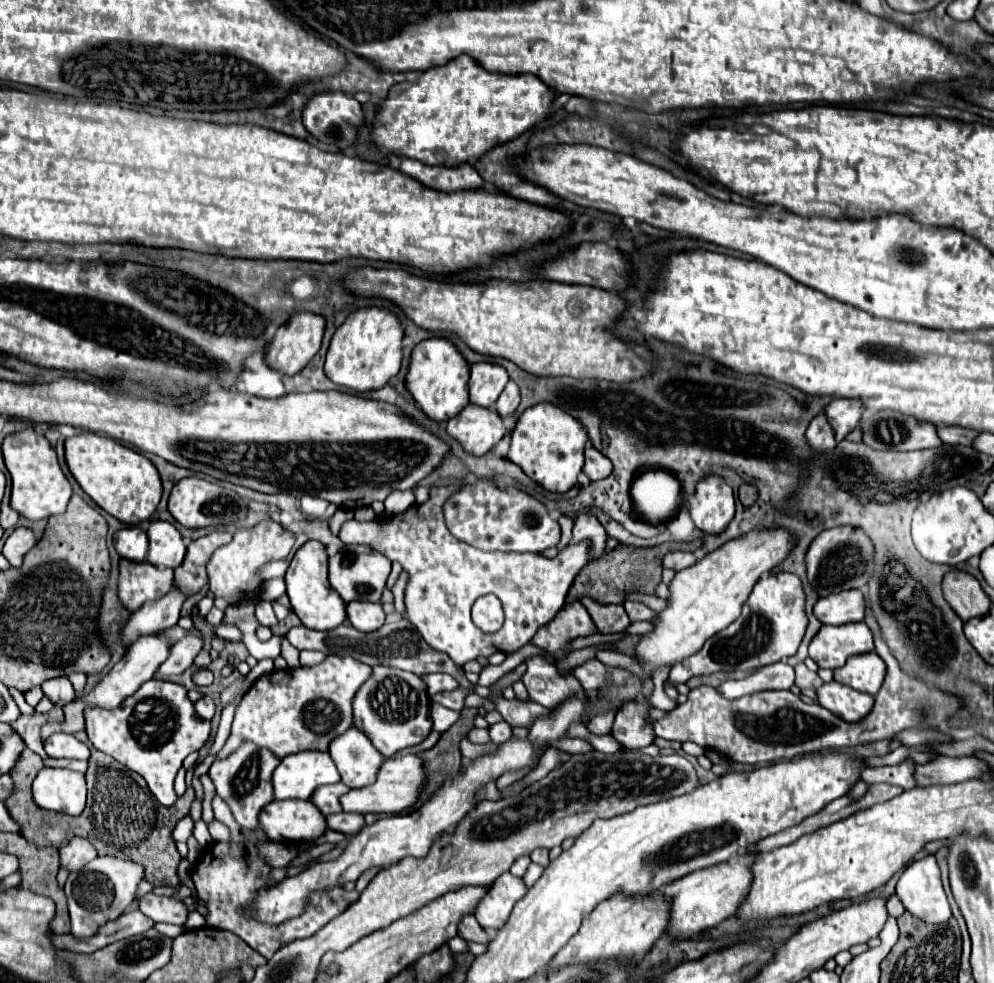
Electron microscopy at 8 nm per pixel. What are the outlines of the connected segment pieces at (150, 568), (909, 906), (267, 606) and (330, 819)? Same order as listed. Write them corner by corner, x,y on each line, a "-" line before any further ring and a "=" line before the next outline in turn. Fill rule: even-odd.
119,561
119,599
125,609
137,611
147,601
165,597
173,587
173,569
159,569
147,561
=
933,855
905,867
897,881
897,895
905,909
919,919
925,919
925,923
947,923
951,917
951,907
=
261,601
261,603
257,605
255,617
257,617
257,621
259,621
261,625
265,625
265,627
275,627
275,625
279,625
279,619
275,617
271,603
265,603
265,601
=
333,813
327,815
327,827
333,831
339,831
343,835
355,835
363,827
363,815
361,813

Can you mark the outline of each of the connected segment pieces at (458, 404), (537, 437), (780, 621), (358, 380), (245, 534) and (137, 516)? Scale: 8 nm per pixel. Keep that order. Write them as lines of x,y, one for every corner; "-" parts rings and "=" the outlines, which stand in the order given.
431,337
421,341
413,349
409,359
409,369
405,375
405,387
429,419
441,423
461,413
461,409
469,403
467,381
469,381
469,365
453,347
451,341
441,337
=
539,403
537,407
525,409
519,417
511,435
511,449
507,459
519,465
523,473
543,489
553,493
567,493
577,485
577,477
583,469
585,443
587,435
581,423
551,403
=
793,573
763,575
745,601
743,613
737,617
737,621
707,639
703,649
693,655
693,659
687,659
687,663
681,663
681,667
673,667
669,681
685,683
695,675
709,675
717,671
753,671
775,661
785,661
797,653
805,627
805,593
799,577
=
379,307
359,309
353,315
349,315
349,319
335,331
327,351
325,375
335,385
353,389
357,393
381,389
401,369
401,357
403,357
401,341
403,341
403,329
393,313
=
263,521
255,525
253,529
241,529
233,535
233,541
225,547
219,547
213,557
209,559
207,573
209,573
209,585
215,597
223,597
229,603
243,603
249,599
255,599
259,593
259,581
255,571
275,559
285,559
293,547
293,535
285,531
275,521
=
81,433
65,439
65,461
81,489
109,515
125,525
149,519
161,501
161,479
155,465
141,453
97,433

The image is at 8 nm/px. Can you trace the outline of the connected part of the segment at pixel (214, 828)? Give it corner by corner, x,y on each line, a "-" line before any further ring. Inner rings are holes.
213,819
213,823
209,825
209,833
211,833
213,841
223,841
223,843
229,843
229,841
231,841
231,833
229,833
229,829
227,829
223,823
215,821
215,819

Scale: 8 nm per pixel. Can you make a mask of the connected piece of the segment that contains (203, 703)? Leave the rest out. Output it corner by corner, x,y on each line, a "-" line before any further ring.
201,697
197,703
195,703
195,711
201,719
207,719
211,721
213,713
215,713
215,703
211,701
211,697

